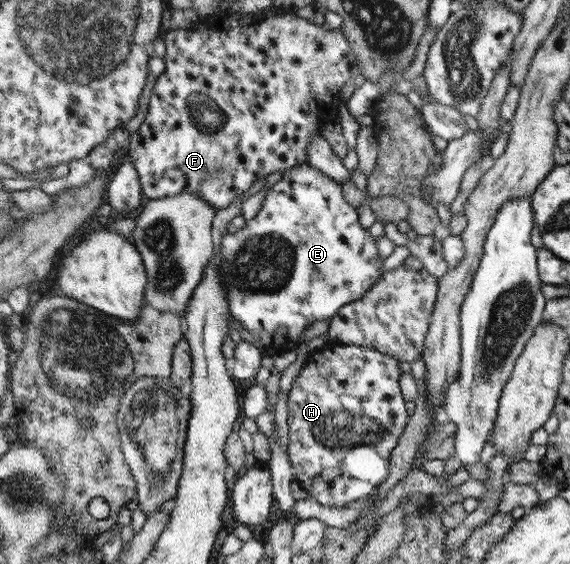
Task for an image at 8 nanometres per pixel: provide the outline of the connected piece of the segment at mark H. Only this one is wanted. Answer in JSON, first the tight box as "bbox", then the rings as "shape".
{"bbox":[287,344,408,507],"shape":[[[342,344],[336,348],[322,348],[313,352],[307,358],[302,370],[298,372],[292,388],[288,392],[288,430],[289,444],[287,455],[294,471],[294,479],[308,492],[308,497],[314,499],[318,504],[330,507],[342,507],[346,503],[360,501],[372,496],[372,494],[383,485],[390,476],[390,450],[395,450],[399,444],[399,438],[403,436],[404,429],[408,424],[408,410],[404,406],[406,399],[402,398],[402,388],[400,387],[400,376],[402,372],[399,368],[398,358],[388,356],[371,347]]]}

